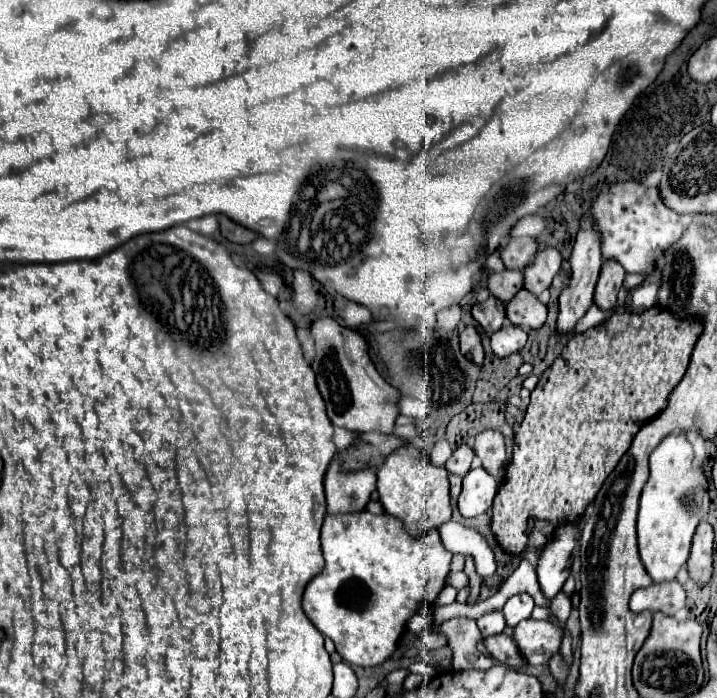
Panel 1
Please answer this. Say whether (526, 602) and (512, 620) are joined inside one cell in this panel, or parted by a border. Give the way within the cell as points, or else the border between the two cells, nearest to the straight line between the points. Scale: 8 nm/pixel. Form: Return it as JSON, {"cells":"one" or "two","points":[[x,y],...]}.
{"cells":"one","points":[[518,616]]}

